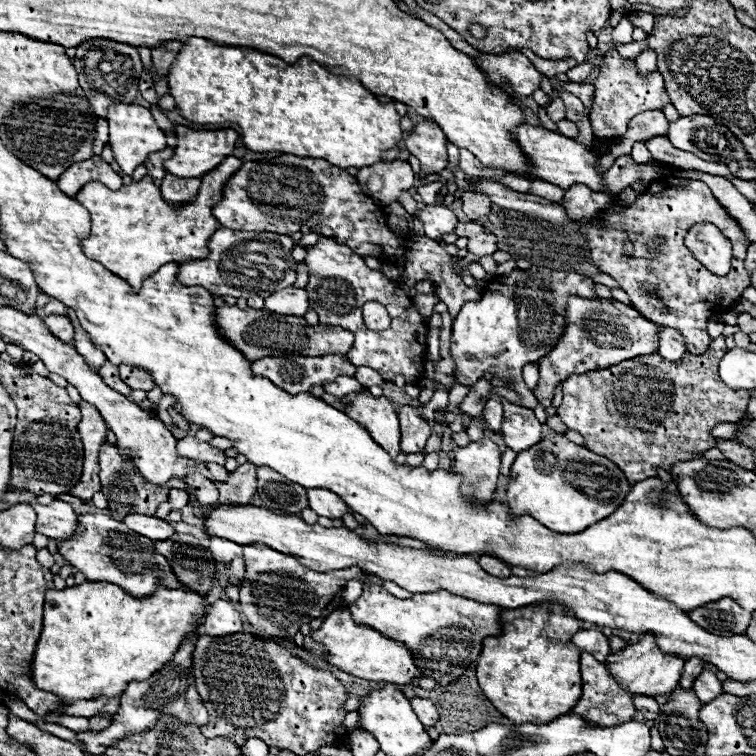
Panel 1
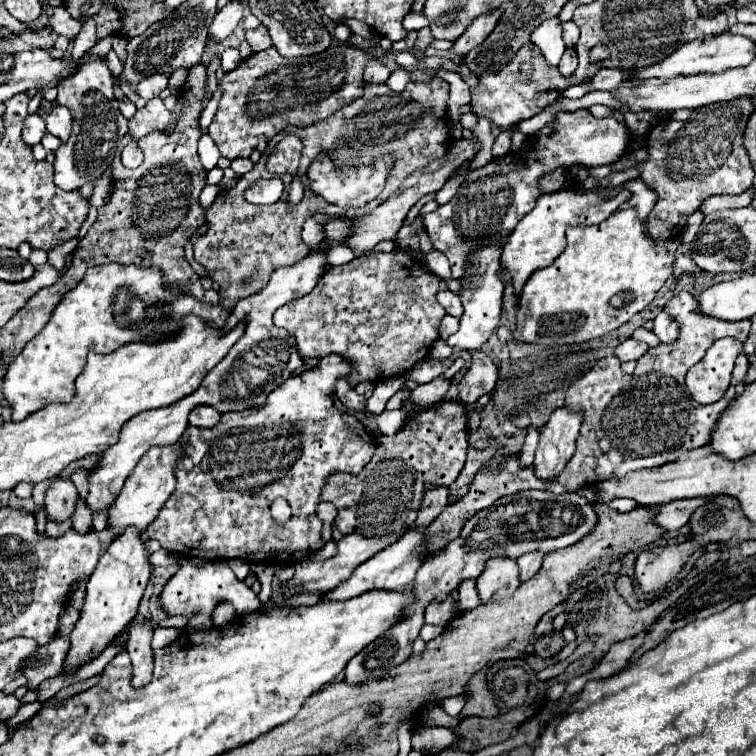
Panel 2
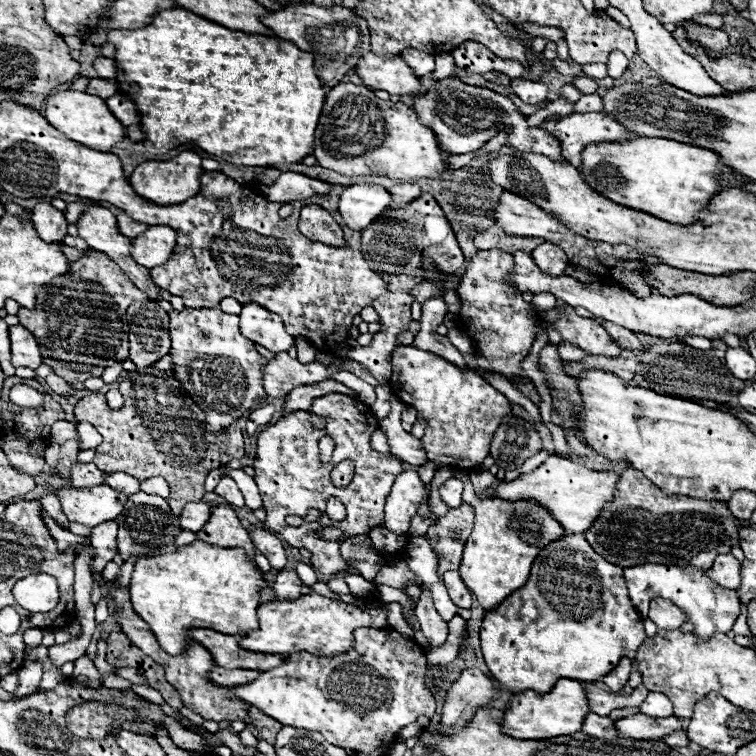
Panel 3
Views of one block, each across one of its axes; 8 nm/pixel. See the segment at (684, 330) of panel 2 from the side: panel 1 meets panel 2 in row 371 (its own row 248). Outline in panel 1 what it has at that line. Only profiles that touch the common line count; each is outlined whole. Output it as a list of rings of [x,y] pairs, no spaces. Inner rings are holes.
[[[662,176],[646,186],[644,194],[630,206],[622,208],[618,214],[616,208],[620,202],[612,202],[608,210],[600,216],[608,222],[606,230],[598,230],[594,226],[582,226],[582,234],[586,236],[590,258],[594,264],[616,278],[620,288],[630,296],[634,308],[648,320],[676,328],[686,338],[686,348],[692,354],[704,354],[710,344],[710,336],[706,330],[708,318],[714,312],[726,312],[734,306],[734,302],[742,296],[742,292],[750,286],[748,272],[744,270],[746,248],[750,242],[742,226],[726,212],[724,206],[714,198],[712,190],[700,180],[686,180],[674,176]],[[698,222],[716,224],[734,244],[732,270],[726,276],[716,276],[708,271],[686,248],[684,236],[690,226]],[[630,238],[634,246],[632,258],[648,260],[646,268],[650,272],[628,272],[628,258],[624,258],[624,240]]]

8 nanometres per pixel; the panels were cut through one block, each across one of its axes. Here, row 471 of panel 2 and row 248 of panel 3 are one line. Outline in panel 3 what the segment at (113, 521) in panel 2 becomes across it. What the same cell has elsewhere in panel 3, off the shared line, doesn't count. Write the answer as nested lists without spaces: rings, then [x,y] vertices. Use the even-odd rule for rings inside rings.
[[[150,226],[146,234],[132,240],[132,258],[146,266],[158,266],[170,258],[176,246],[176,230],[170,226]]]

